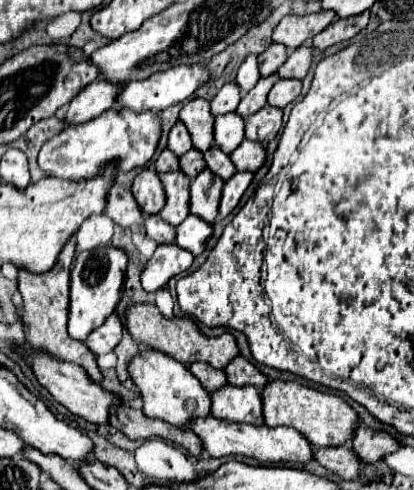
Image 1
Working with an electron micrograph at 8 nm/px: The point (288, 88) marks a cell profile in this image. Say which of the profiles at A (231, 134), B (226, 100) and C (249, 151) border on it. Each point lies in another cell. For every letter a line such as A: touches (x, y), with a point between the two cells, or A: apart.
A: apart
B: apart
C: apart

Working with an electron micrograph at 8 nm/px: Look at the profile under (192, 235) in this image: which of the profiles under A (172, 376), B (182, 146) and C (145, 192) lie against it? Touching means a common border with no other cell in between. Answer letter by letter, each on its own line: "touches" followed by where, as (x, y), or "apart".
A: apart
B: apart
C: apart

